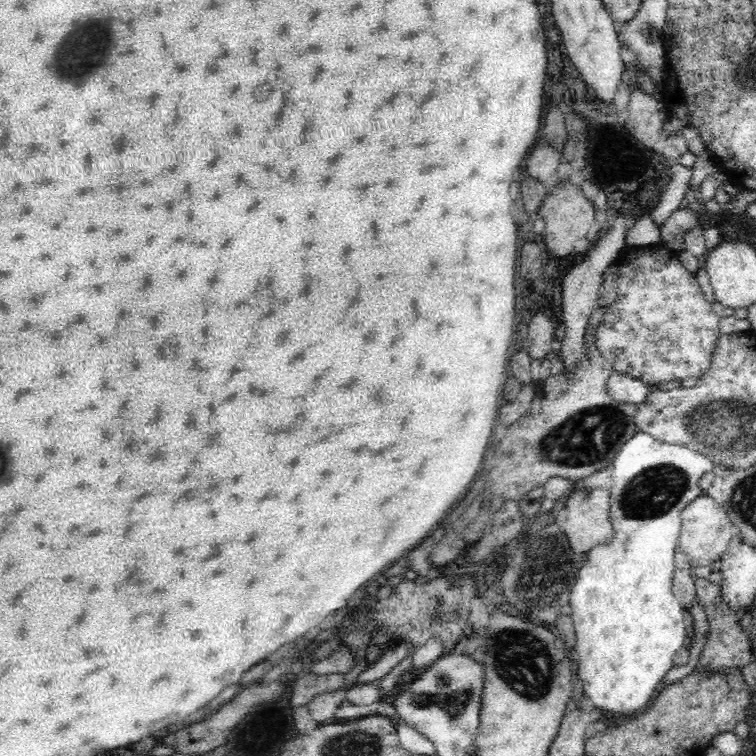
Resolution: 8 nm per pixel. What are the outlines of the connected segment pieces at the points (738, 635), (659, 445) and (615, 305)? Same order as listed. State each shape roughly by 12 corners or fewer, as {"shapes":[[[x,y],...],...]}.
{"shapes":[[[696,578],[710,636],[694,672],[744,668],[754,650],[722,588]],[[636,432],[612,544],[570,594],[602,712],[646,710],[684,646],[680,512],[714,462]],[[666,246],[620,256],[596,346],[648,386],[702,378],[720,320]]]}

